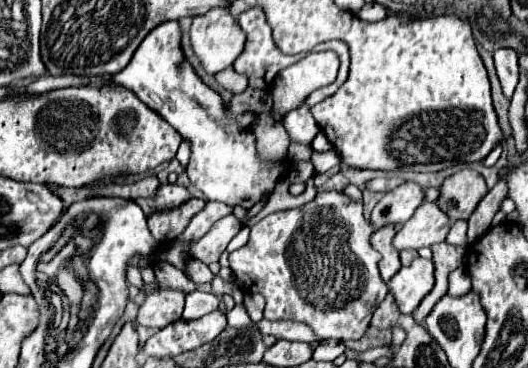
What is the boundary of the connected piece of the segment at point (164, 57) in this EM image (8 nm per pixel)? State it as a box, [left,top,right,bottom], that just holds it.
[110,21,288,209]

